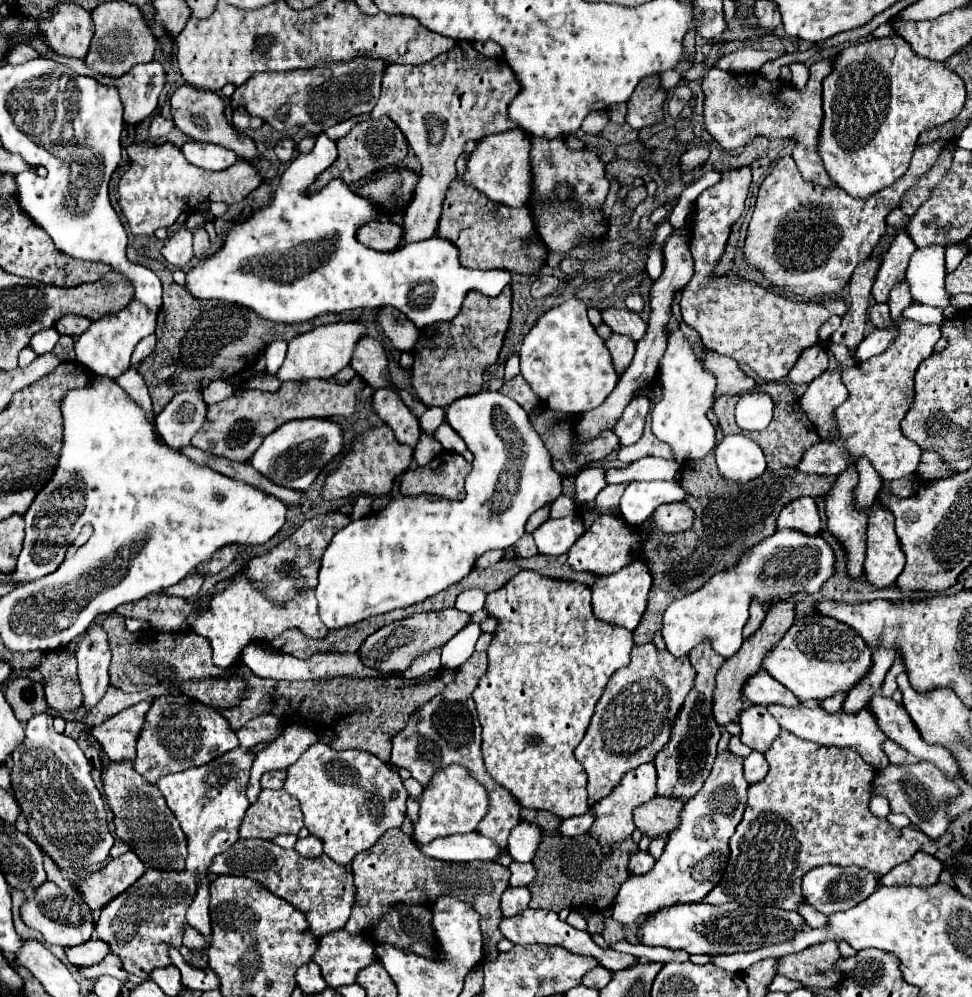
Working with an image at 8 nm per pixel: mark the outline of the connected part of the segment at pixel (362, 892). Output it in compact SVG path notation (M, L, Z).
M401 828L387 830L379 838L379 844L357 854L351 866L353 866L353 878L355 878L355 904L353 904L349 922L345 926L347 932L371 936L369 928L375 924L375 920L379 922L381 916L387 914L387 910L393 904L397 902L433 904L435 898L439 898L441 894L449 894L459 900L471 902L475 910L481 914L481 930L483 930L485 948L487 948L484 962L499 956L499 952L495 952L495 946L501 940L501 932L497 928L501 920L499 900L501 900L501 894L509 888L509 868L501 866L499 862L455 864L455 862L427 858L421 854L419 846L415 846L411 836Z

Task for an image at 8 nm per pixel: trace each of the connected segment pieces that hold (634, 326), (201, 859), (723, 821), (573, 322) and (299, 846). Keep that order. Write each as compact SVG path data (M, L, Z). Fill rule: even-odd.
M607 308L607 310L601 312L601 316L603 316L603 322L613 332L631 336L635 342L639 342L643 338L643 334L645 334L647 324L641 320L641 316L637 312L621 310L621 308Z
M271 714L255 716L241 728L241 732L237 732L239 736L237 750L225 752L223 756L219 756L219 760L211 760L211 764L203 764L187 772L163 776L157 782L157 788L161 790L171 812L179 820L181 830L187 836L187 850L189 850L185 860L187 870L203 872L211 864L213 856L229 850L239 840L239 824L245 816L245 810L249 808L247 784L249 784L249 770L255 760L253 748L257 744L275 740L284 728L277 725L282 725L277 716Z
M723 730L711 776L705 780L703 788L685 802L679 816L681 822L669 832L669 840L661 858L655 860L655 866L647 874L633 874L621 884L621 890L613 902L613 920L621 924L633 924L641 916L647 916L649 912L655 912L663 906L677 902L701 902L703 896L707 896L711 888L719 884L729 860L727 840L741 822L749 788L743 776L743 758L727 750L729 738L731 734Z
M577 298L545 312L525 336L521 374L539 398L559 412L593 410L605 402L619 382L611 354L587 318L587 306Z
M307 836L307 838L299 838L297 844L295 844L295 850L301 854L301 856L307 856L307 858L317 858L323 854L323 842L315 836Z

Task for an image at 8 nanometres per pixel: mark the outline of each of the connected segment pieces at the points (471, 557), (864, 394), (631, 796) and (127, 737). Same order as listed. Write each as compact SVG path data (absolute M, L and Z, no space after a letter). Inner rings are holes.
M479 392L471 396L471 400L455 400L447 408L447 422L463 438L467 450L473 454L473 470L465 478L467 496L463 500L429 500L427 496L395 498L383 510L353 520L347 528L339 530L321 558L319 584L315 588L319 600L319 616L329 630L351 626L369 616L385 614L395 608L413 606L439 594L451 584L457 584L471 572L475 560L483 552L513 546L523 536L527 518L535 510L555 502L561 496L563 484L561 476L551 466L551 454L547 452L543 440L537 436L525 410L511 398L505 398L499 392ZM501 424L513 426L515 434L501 434ZM515 440L521 442L521 458L509 456L507 446L511 446Z
M899 316L899 336L895 338L895 344L887 348L887 352L881 352L879 356L873 356L871 360L859 362L841 372L841 380L849 390L849 398L835 412L839 416L839 440L811 446L797 468L803 474L837 476L851 464L851 460L867 456L885 482L911 476L917 470L921 448L903 436L899 424L915 396L915 370L925 360L925 356L931 356L939 338L941 324L921 324Z
M643 764L631 772L625 774L625 778L613 788L613 792L609 796L605 796L603 800L595 802L593 804L593 810L595 810L595 824L591 826L591 836L595 836L603 848L603 852L609 852L611 850L611 844L619 842L619 840L625 840L631 836L631 832L635 830L635 824L633 824L633 808L651 800L657 792L657 772L655 772L655 764Z
M143 700L91 728L91 736L99 740L109 760L135 760L135 740L141 732L149 706L151 700Z

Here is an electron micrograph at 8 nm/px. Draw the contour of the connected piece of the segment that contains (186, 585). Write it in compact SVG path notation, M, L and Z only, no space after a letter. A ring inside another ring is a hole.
M193 572L191 576L183 578L179 584L175 584L173 588L167 588L165 594L169 596L179 596L179 598L193 598L199 594L201 590L201 584L203 584L203 576L199 576L197 572Z

